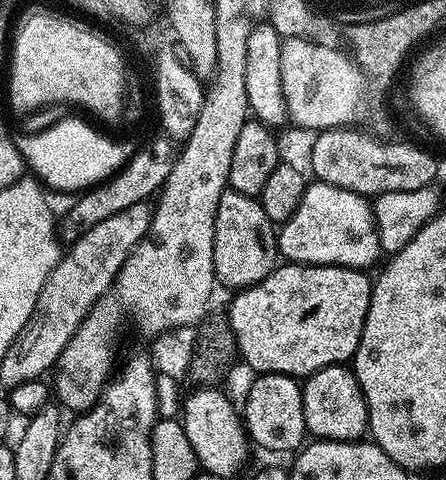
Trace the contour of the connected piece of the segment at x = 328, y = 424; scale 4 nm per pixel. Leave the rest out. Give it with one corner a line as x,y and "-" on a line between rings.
344,364
319,368
302,384
304,390
304,417
308,432
321,440
356,442
368,432
368,407
356,381
356,373

